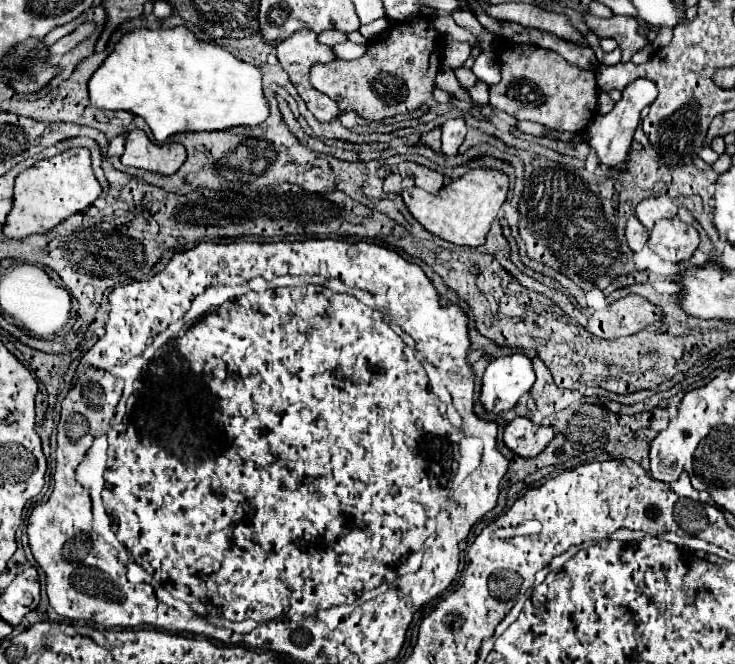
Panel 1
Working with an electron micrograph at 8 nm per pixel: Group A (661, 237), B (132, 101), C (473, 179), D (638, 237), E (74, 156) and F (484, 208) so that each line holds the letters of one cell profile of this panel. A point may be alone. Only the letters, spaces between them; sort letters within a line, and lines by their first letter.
A
B
C F
D
E

